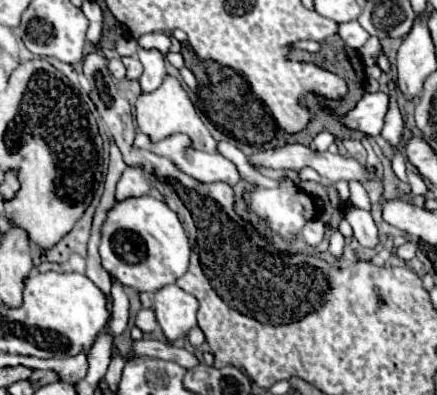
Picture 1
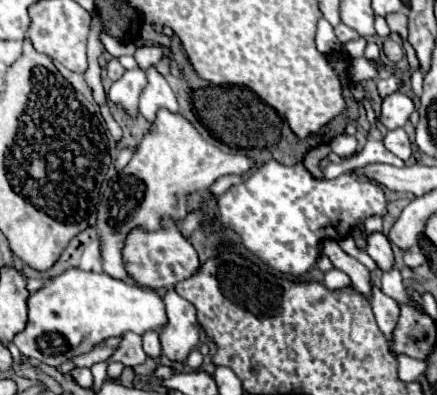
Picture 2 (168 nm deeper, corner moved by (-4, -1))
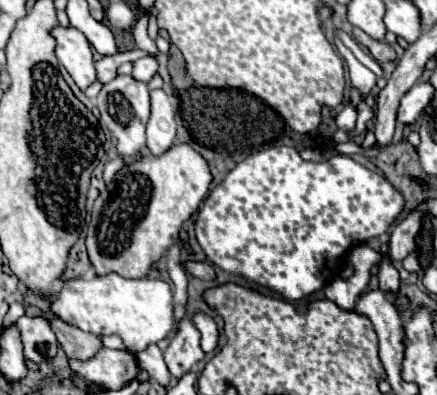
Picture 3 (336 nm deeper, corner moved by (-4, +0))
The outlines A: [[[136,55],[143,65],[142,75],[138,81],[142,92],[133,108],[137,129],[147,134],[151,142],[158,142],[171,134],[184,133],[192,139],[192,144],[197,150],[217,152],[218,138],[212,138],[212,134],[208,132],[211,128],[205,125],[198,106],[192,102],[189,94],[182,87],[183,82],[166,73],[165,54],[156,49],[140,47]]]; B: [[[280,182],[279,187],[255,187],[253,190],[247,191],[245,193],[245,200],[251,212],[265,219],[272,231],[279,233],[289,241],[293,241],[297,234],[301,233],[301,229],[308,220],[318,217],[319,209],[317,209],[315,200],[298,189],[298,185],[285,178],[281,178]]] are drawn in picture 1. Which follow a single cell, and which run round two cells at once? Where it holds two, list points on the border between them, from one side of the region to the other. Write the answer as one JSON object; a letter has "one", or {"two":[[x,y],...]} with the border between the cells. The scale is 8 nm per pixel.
{"A":{"two":[[167,74],[154,89],[142,92]]},"B":"one"}

